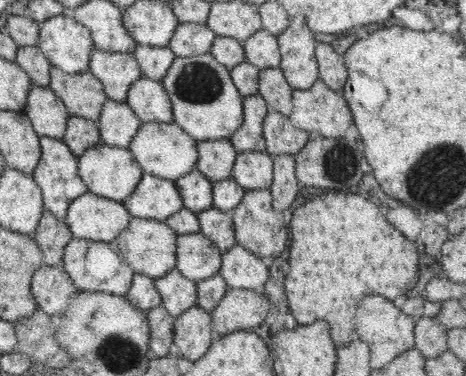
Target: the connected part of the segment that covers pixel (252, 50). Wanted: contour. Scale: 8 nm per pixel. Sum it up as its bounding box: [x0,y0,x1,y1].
[242,28,280,69]

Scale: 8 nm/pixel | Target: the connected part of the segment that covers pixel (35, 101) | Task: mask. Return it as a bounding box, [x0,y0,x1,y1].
[23,84,70,139]

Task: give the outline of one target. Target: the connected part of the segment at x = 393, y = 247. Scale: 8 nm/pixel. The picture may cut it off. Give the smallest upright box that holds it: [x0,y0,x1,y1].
[284,190,418,346]

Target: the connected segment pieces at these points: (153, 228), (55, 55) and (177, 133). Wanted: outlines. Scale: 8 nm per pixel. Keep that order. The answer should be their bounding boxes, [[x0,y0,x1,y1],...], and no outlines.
[[114,217,176,280],[37,13,96,75],[128,122,198,181]]

